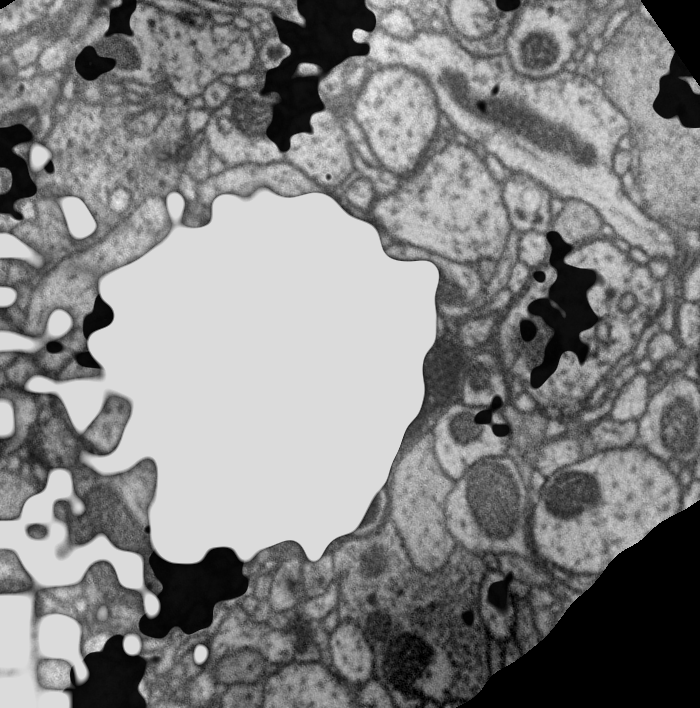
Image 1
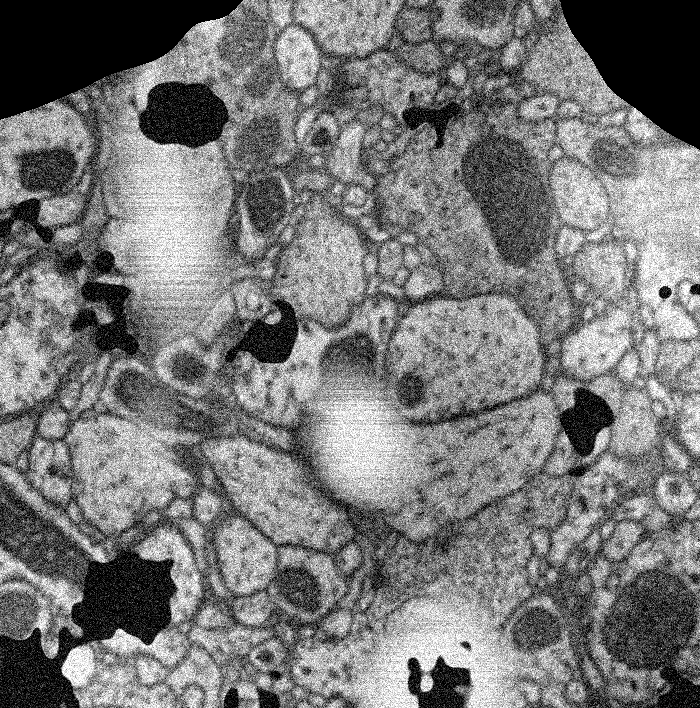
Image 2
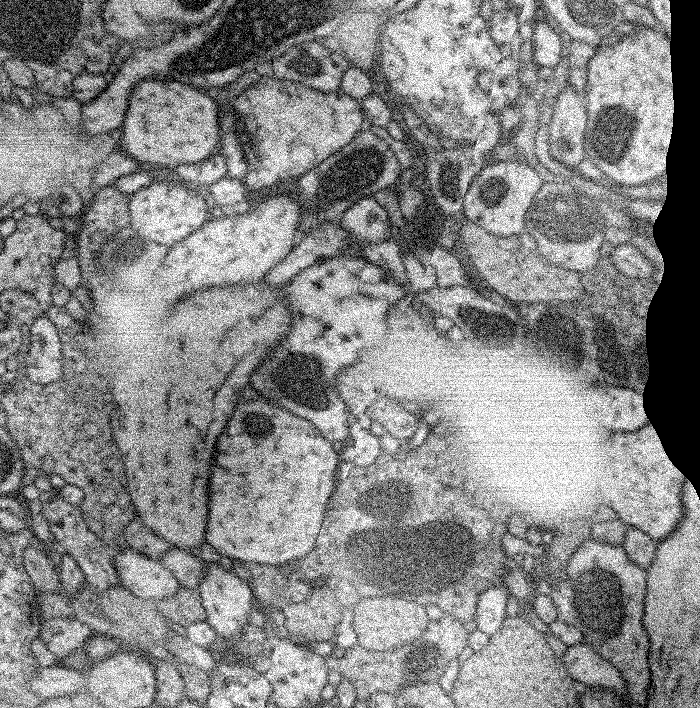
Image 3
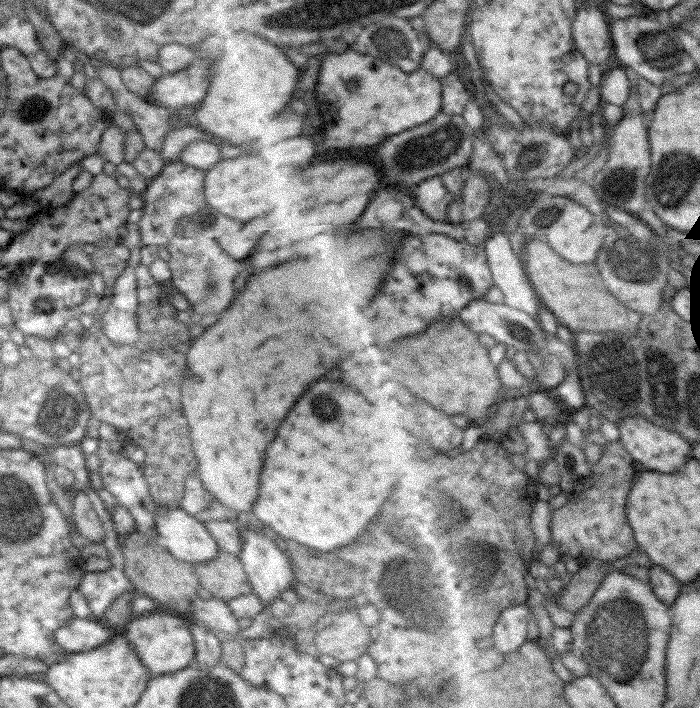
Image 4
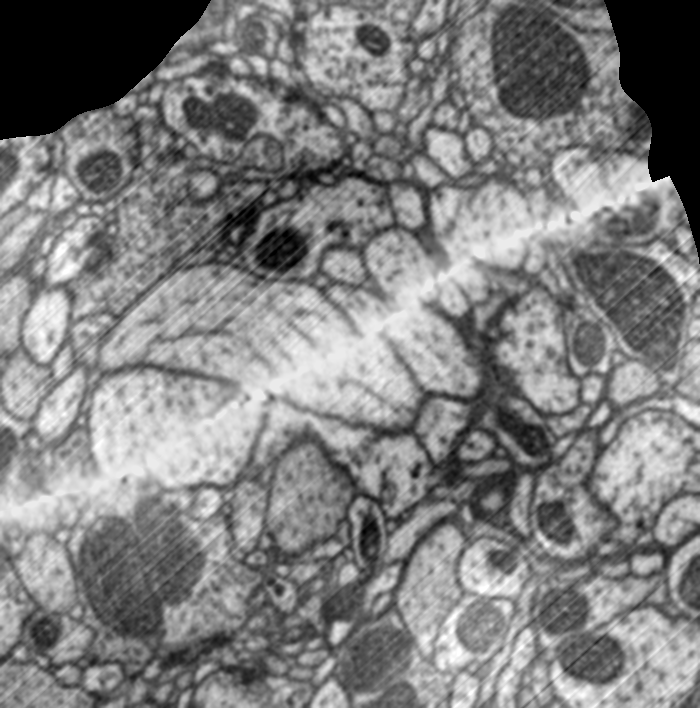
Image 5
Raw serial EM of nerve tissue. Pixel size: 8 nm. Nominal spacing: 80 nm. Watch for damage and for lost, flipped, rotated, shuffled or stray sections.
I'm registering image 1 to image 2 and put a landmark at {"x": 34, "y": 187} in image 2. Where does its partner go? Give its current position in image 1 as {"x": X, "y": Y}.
{"x": 588, "y": 476}

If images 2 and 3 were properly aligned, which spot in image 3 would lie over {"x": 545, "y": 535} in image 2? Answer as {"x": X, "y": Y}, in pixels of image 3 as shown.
{"x": 74, "y": 501}

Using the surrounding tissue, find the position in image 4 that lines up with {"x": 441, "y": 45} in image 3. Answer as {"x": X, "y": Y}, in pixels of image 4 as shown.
{"x": 528, "y": 39}

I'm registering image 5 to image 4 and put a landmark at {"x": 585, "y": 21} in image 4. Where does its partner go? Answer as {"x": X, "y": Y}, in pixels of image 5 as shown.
{"x": 692, "y": 508}

